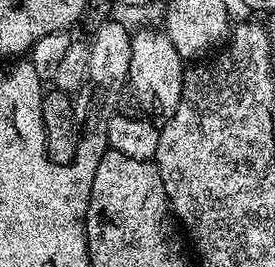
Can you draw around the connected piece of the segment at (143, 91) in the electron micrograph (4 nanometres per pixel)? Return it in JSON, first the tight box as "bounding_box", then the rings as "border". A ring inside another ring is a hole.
{"bounding_box":[127,29,185,124],"border":[[[162,29],[135,30],[131,35],[127,86],[137,96],[140,111],[156,124],[168,122],[181,104],[185,59],[173,48],[173,40]]]}

